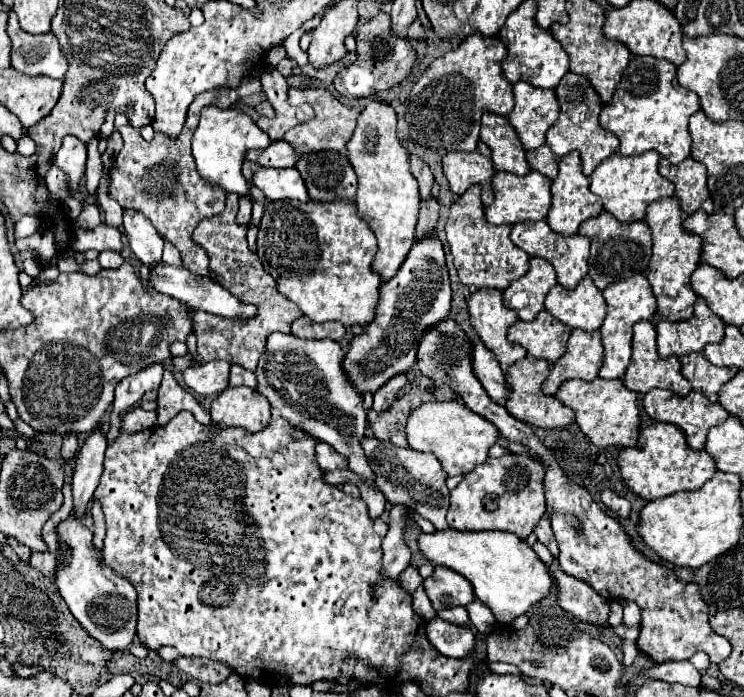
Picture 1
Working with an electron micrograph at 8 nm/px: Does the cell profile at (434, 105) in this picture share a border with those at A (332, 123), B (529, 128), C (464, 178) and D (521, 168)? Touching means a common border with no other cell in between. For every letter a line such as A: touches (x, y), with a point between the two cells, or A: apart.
A: apart
B: touches (514, 99)
C: touches (463, 150)
D: touches (480, 120)

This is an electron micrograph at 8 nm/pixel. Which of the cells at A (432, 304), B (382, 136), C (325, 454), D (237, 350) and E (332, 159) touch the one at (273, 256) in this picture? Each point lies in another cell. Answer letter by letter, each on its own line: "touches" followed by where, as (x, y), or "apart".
A: touches (376, 306)
B: touches (375, 238)
C: apart
D: touches (276, 285)
E: touches (331, 200)

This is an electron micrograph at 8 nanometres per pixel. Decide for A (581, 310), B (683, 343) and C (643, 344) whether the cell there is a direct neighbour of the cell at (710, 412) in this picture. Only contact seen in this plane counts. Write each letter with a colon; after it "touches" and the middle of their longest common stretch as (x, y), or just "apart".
A: apart
B: apart
C: touches (669, 391)

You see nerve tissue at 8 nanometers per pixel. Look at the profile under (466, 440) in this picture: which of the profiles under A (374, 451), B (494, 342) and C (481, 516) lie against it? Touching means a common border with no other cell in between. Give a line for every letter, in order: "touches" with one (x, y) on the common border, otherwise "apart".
A: touches (434, 455)
B: apart
C: touches (475, 467)

